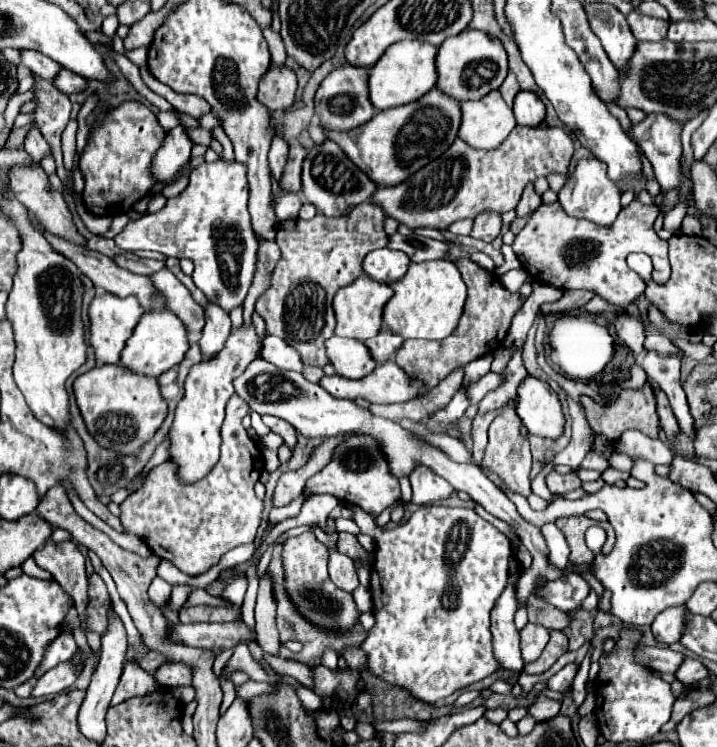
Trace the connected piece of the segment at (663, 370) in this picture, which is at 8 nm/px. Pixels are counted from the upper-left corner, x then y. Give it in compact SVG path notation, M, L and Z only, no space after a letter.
M648 352L648 356L642 362L642 368L646 370L648 378L656 382L668 394L668 400L678 420L680 432L686 434L688 438L694 438L696 434L694 418L690 414L688 400L680 384L680 360L678 358L660 358L656 352Z

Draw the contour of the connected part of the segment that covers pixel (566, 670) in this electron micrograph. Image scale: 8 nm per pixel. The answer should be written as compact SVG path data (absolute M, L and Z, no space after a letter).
M566 664L562 670L558 670L548 680L548 688L550 690L564 690L564 688L568 688L574 682L576 674L578 674L578 664Z

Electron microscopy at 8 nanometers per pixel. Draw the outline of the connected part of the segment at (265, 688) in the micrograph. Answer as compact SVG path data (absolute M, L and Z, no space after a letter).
M248 680L244 686L236 688L236 694L238 694L238 696L244 696L244 698L252 698L252 696L260 696L260 694L266 694L266 692L274 692L274 690L276 690L276 686L272 686L272 684Z

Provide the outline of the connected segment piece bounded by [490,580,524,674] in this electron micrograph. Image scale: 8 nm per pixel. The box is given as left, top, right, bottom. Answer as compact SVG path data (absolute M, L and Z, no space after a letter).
M508 580L508 588L502 592L492 610L490 630L492 630L494 658L498 660L500 668L512 674L520 674L524 670L524 660L520 652L520 636L514 626L514 612L516 612L516 600Z

